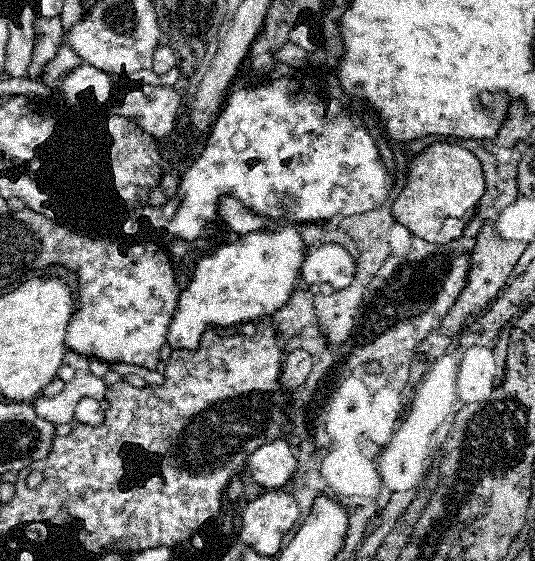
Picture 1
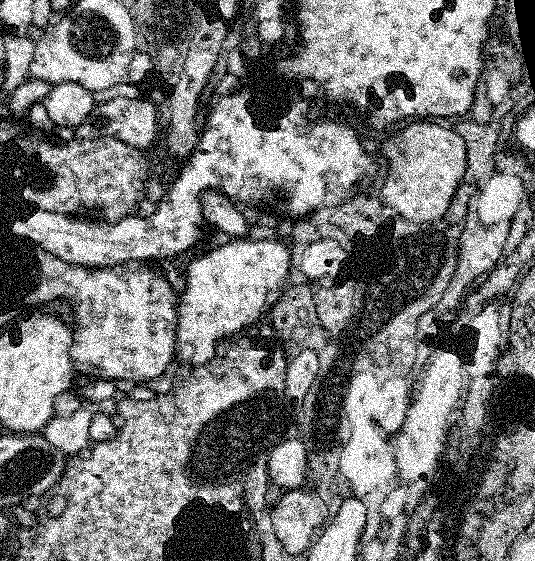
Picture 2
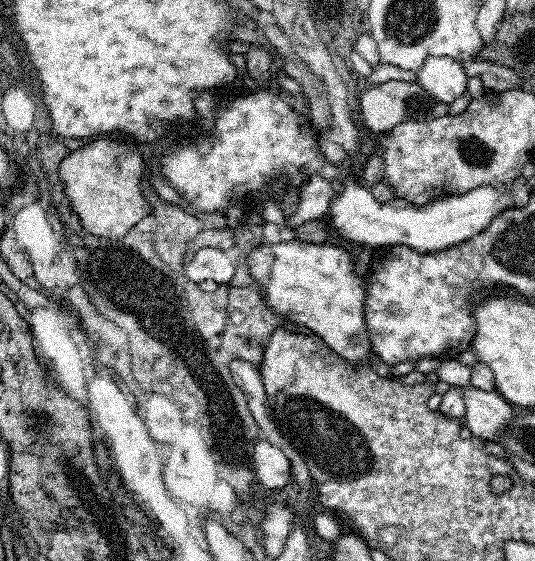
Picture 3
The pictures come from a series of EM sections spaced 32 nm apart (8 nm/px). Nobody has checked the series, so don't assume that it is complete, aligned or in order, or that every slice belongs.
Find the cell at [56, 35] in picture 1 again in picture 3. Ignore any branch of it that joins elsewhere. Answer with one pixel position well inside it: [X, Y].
[492, 7]

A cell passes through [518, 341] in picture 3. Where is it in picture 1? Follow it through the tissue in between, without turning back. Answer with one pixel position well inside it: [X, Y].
[18, 343]

